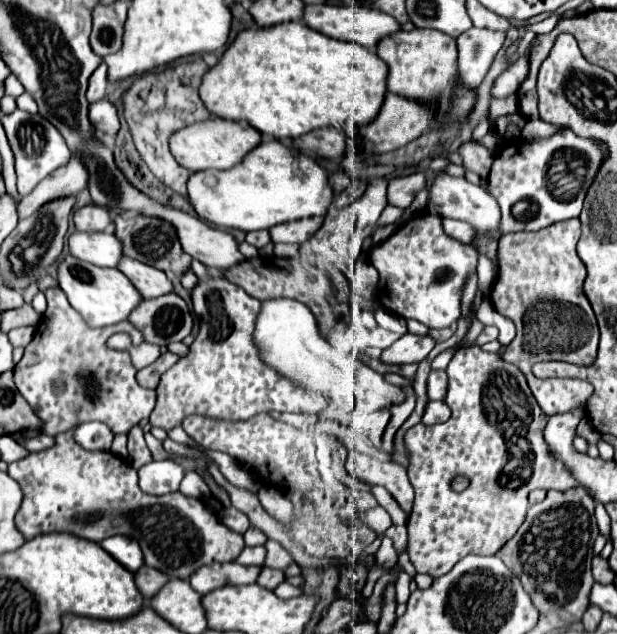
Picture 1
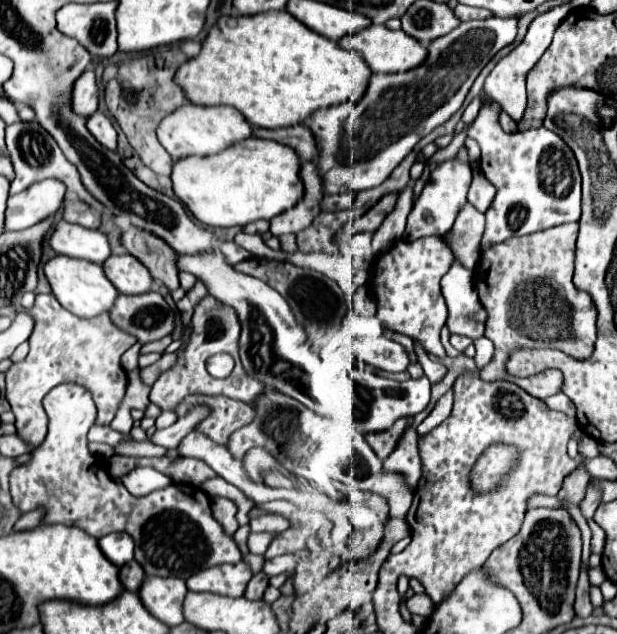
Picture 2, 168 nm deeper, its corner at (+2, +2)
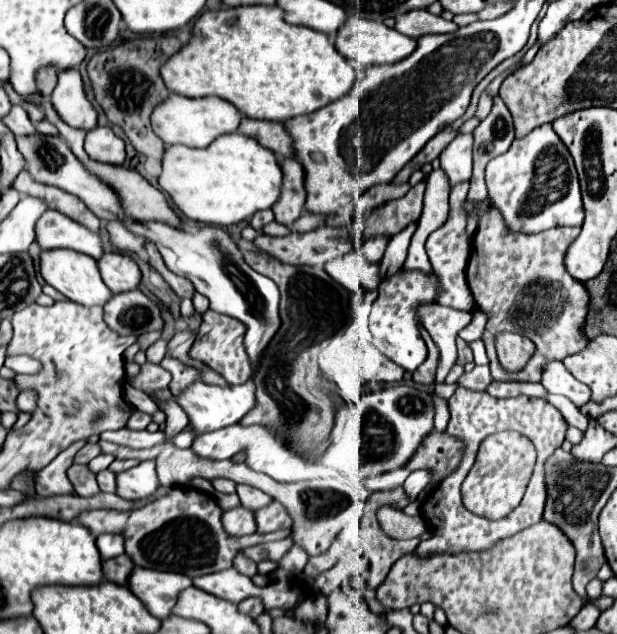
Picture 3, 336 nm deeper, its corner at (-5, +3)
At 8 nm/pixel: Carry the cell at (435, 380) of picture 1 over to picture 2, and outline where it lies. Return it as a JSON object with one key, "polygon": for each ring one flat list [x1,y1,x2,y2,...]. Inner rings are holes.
{"polygon":[[427,236,415,242,399,240,387,254,377,260,371,288,377,300,377,318,383,330,409,336,419,342,427,354,445,358,445,350,439,342,439,330,447,322,447,304,441,296,439,280,449,270,453,252,441,242,439,236]]}

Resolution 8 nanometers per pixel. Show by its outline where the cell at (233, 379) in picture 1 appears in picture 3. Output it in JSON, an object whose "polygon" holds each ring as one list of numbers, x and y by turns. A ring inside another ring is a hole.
{"polygon":[[208,309,202,315,202,325,200,325,196,341,190,349,190,355,194,359,202,361,204,365,208,365,210,369,214,369,216,373,220,373,228,381,228,385,240,385,252,375,252,369,248,365,248,355,244,349,244,333,246,333,244,323,236,321,234,317]]}

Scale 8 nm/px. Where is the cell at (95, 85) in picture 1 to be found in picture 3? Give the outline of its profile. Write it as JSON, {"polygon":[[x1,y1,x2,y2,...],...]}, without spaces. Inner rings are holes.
{"polygon":[[78,69,72,71,62,71,58,75,58,85,54,89,54,93,50,95,58,115,70,123,72,127,80,127,80,129,92,129,96,127,96,119,98,113,94,109,94,105,90,103,90,99,86,97,86,89,84,89,84,81]]}

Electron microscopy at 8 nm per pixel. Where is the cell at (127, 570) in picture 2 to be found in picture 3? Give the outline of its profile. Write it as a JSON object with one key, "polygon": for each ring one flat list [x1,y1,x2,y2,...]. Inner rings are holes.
{"polygon":[[120,555,116,559,104,561,104,575,108,581,118,583,118,585,128,585,128,577,134,569,134,563,128,555]]}

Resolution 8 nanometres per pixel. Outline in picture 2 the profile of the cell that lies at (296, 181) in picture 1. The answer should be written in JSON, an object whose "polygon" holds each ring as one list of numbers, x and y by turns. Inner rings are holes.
{"polygon":[[251,136,217,156,185,156,185,160,177,160,171,182,175,196,201,224,229,228,255,220,271,220,293,208,303,196,299,168,299,158,289,146]]}

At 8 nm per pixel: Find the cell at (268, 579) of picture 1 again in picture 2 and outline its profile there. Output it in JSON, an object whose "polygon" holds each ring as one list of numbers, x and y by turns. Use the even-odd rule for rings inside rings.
{"polygon":[[257,572,251,580,249,580,249,584,247,584,247,590,245,590,245,598,249,598,249,600,259,600,259,598,263,598,263,592,265,592,265,588,269,586,269,578,263,574,263,572]]}

